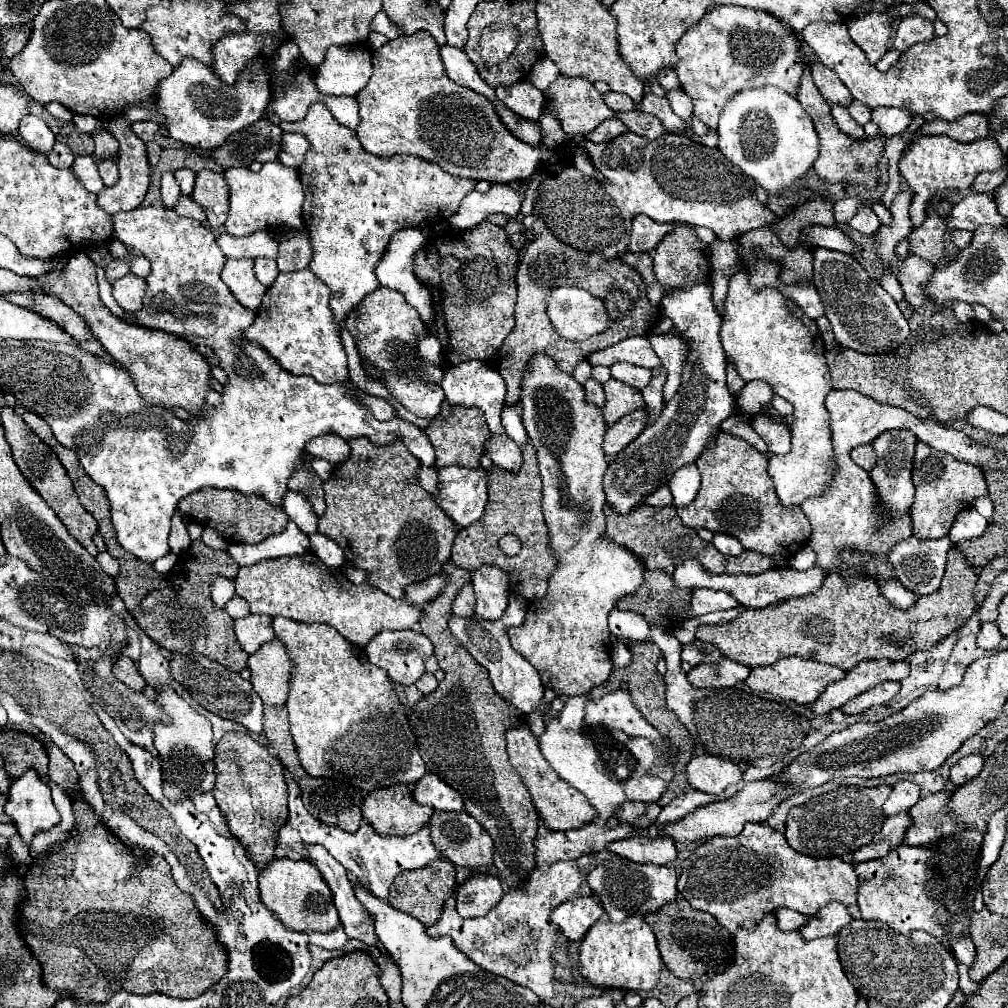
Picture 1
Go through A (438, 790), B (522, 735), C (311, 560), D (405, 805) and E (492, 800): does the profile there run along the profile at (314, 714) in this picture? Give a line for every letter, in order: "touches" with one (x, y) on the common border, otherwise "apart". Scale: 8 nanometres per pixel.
A: touches (418, 780)
B: apart
C: touches (322, 623)
D: touches (389, 785)
E: touches (416, 741)

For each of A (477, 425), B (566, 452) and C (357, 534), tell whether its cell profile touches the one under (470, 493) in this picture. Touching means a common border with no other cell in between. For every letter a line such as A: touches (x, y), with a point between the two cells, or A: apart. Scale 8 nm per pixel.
A: touches (458, 465)
B: apart
C: touches (443, 511)

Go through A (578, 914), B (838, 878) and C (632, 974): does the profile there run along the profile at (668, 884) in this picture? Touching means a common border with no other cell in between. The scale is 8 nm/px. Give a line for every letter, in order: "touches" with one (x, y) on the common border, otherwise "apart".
A: touches (601, 904)
B: touches (676, 884)
C: touches (624, 919)

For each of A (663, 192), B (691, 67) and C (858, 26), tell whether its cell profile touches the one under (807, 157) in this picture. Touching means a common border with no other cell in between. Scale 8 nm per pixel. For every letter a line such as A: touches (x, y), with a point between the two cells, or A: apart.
A: touches (736, 165)
B: touches (752, 87)
C: apart

